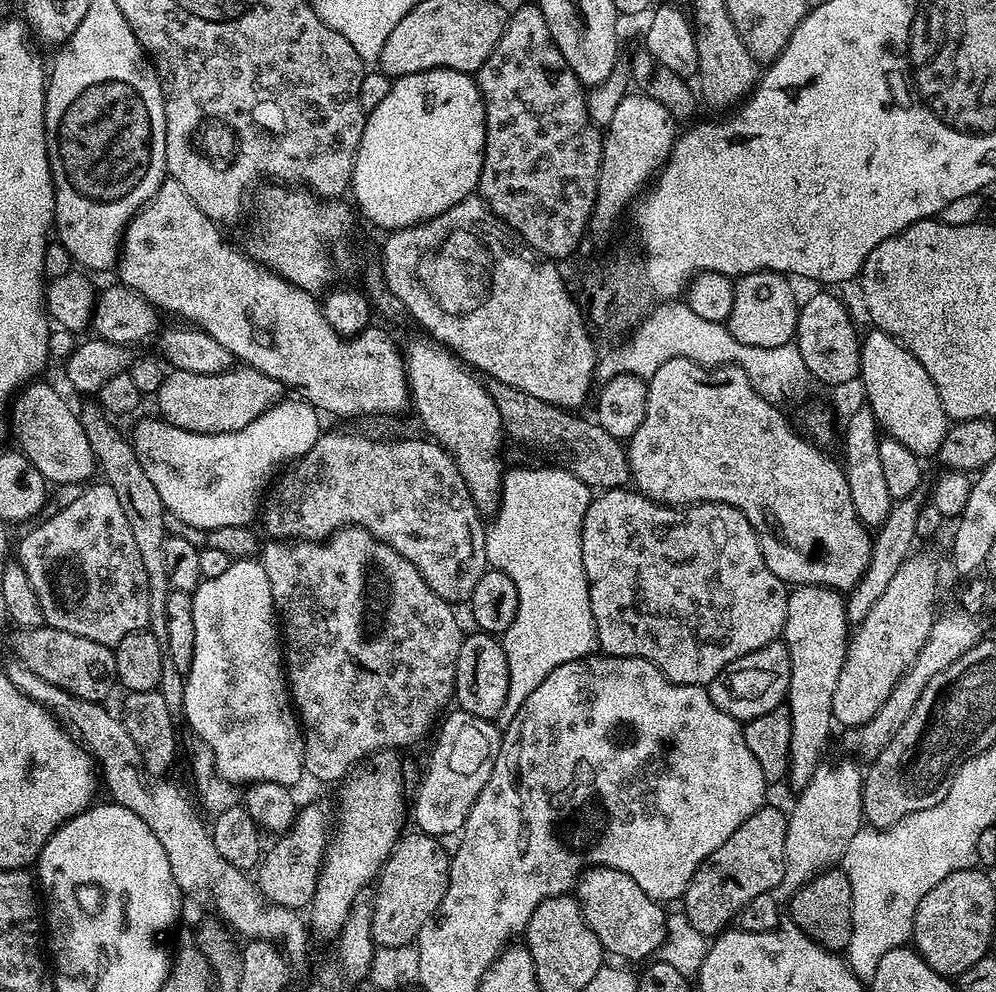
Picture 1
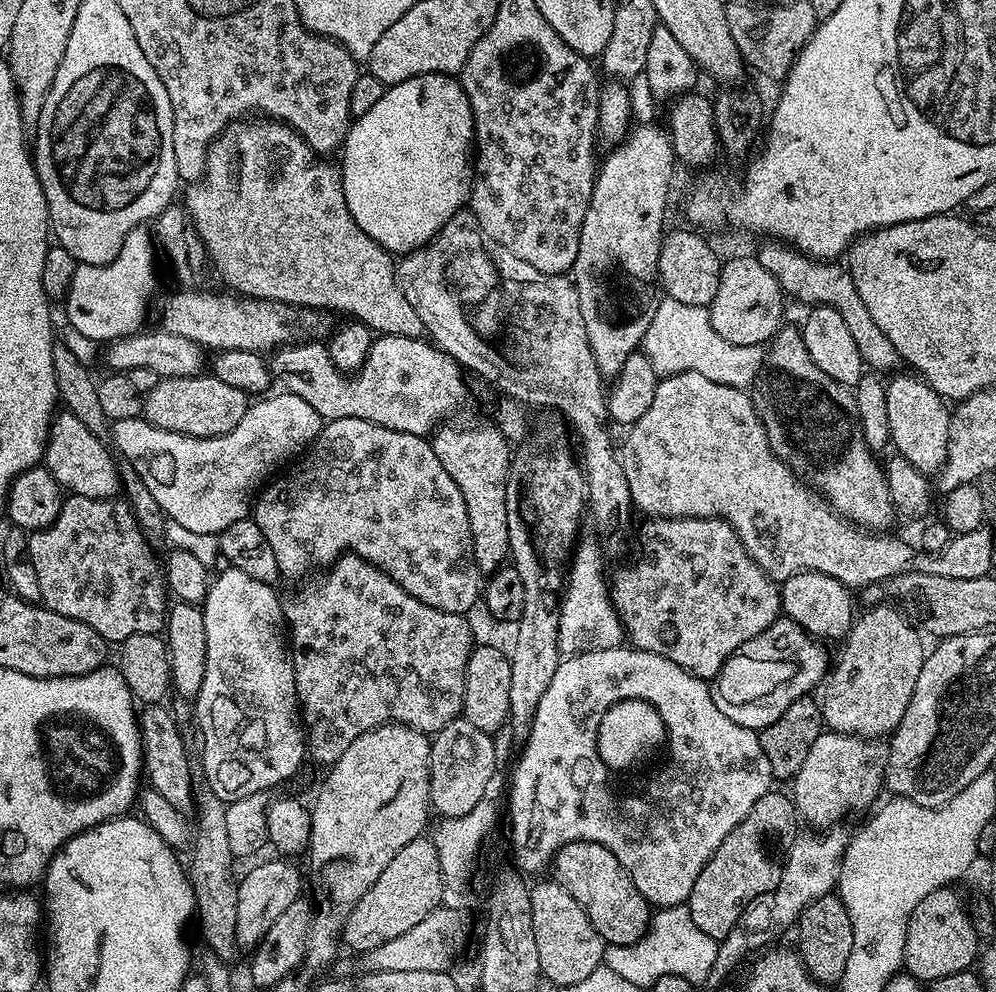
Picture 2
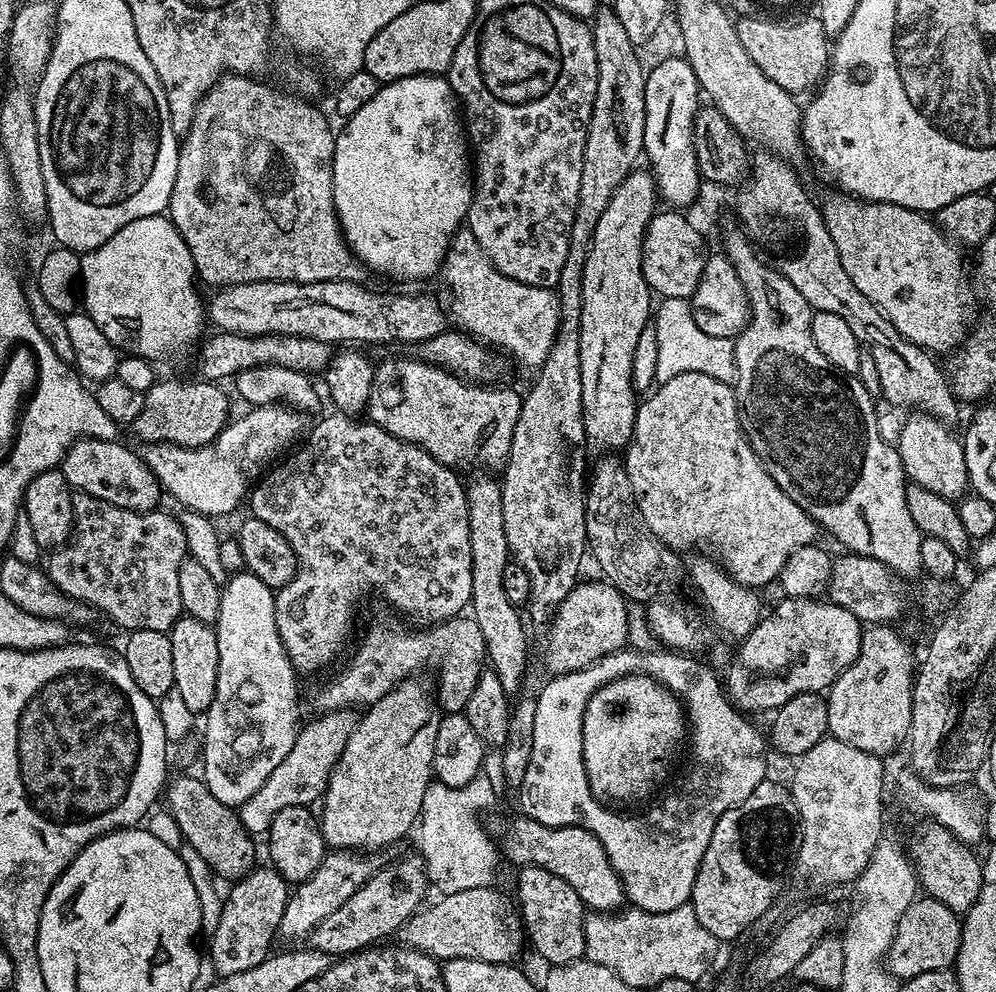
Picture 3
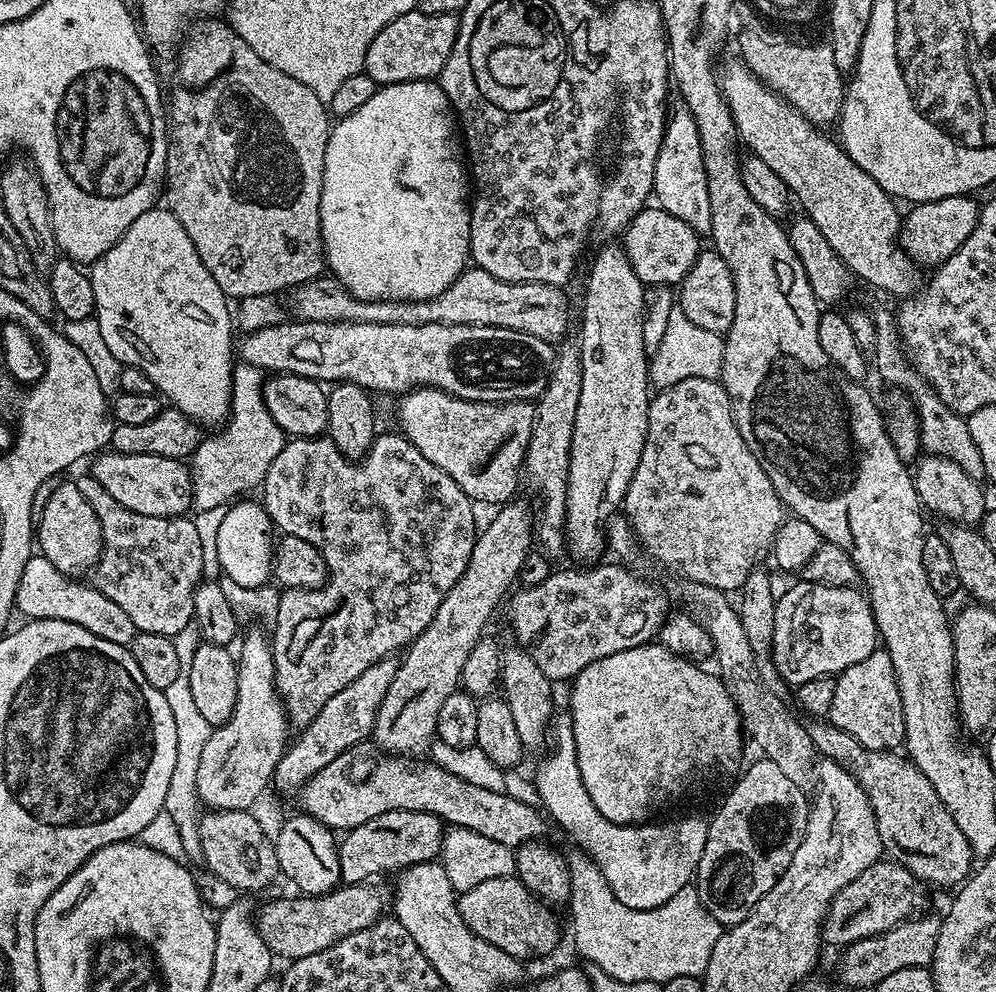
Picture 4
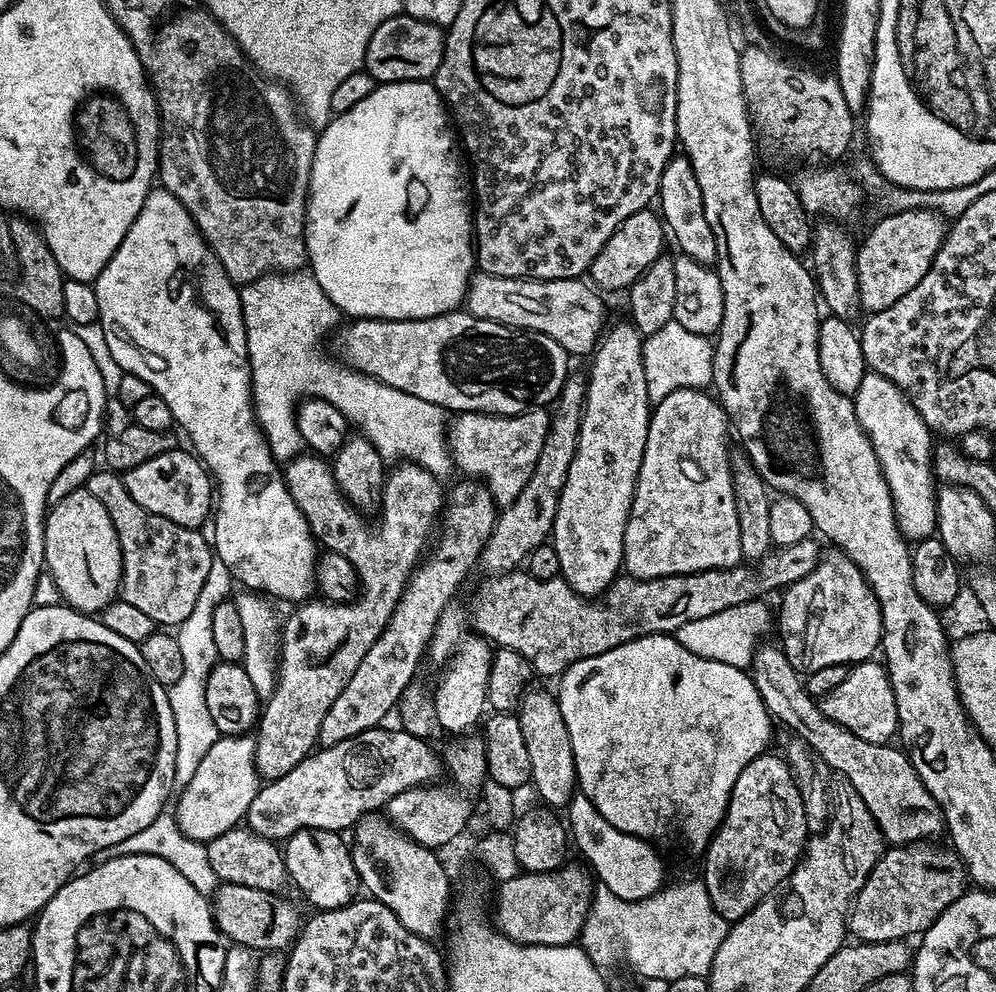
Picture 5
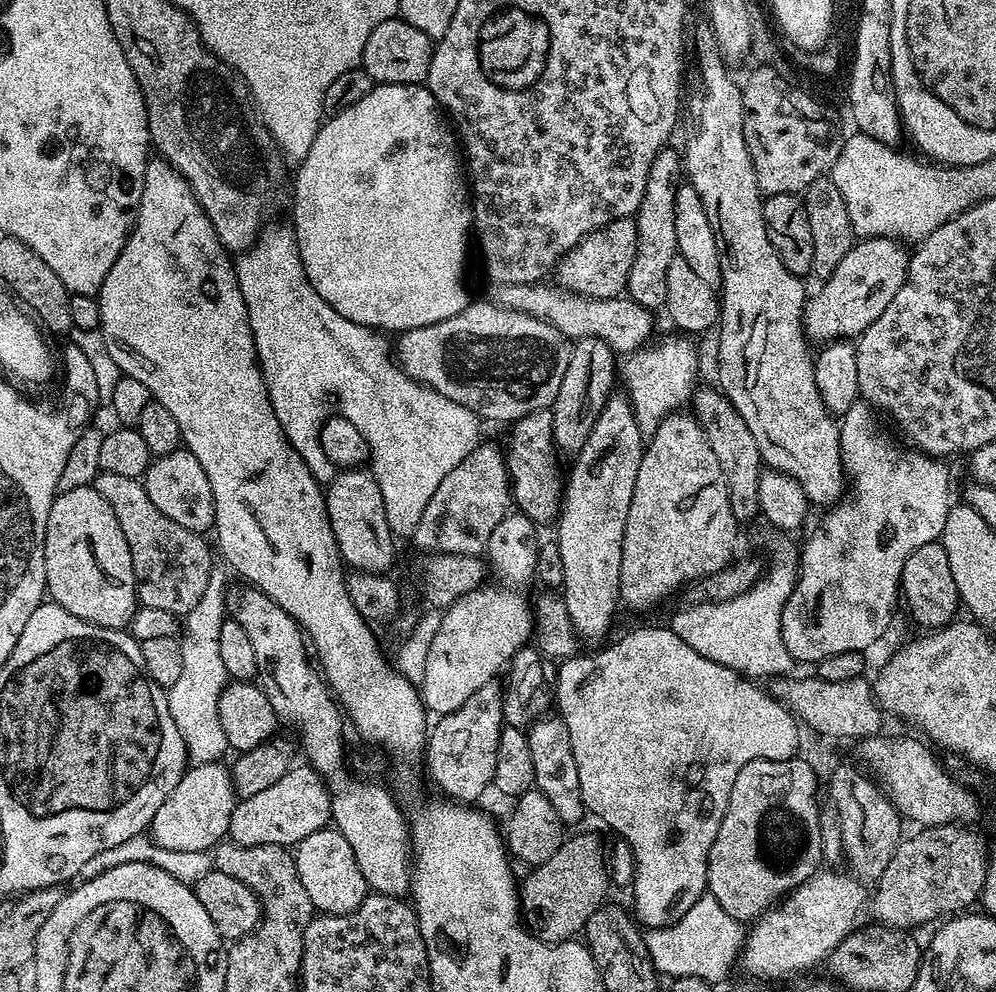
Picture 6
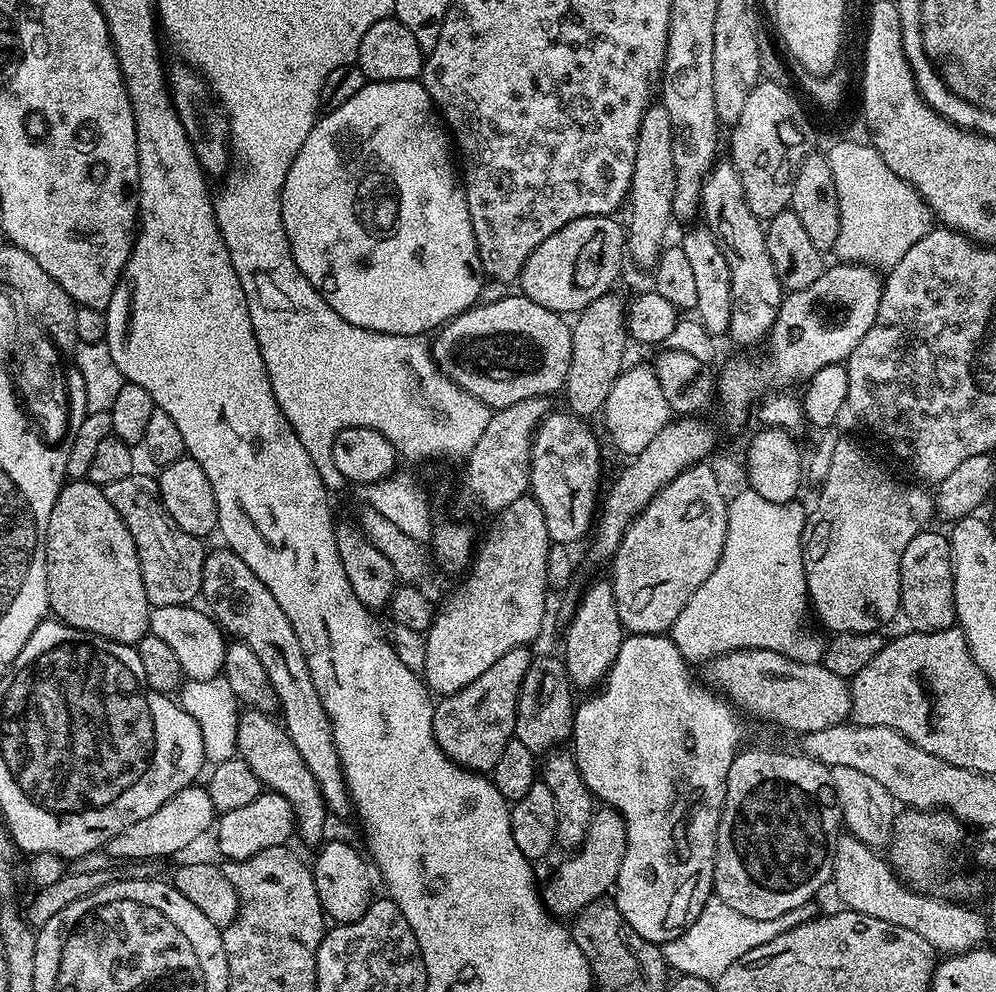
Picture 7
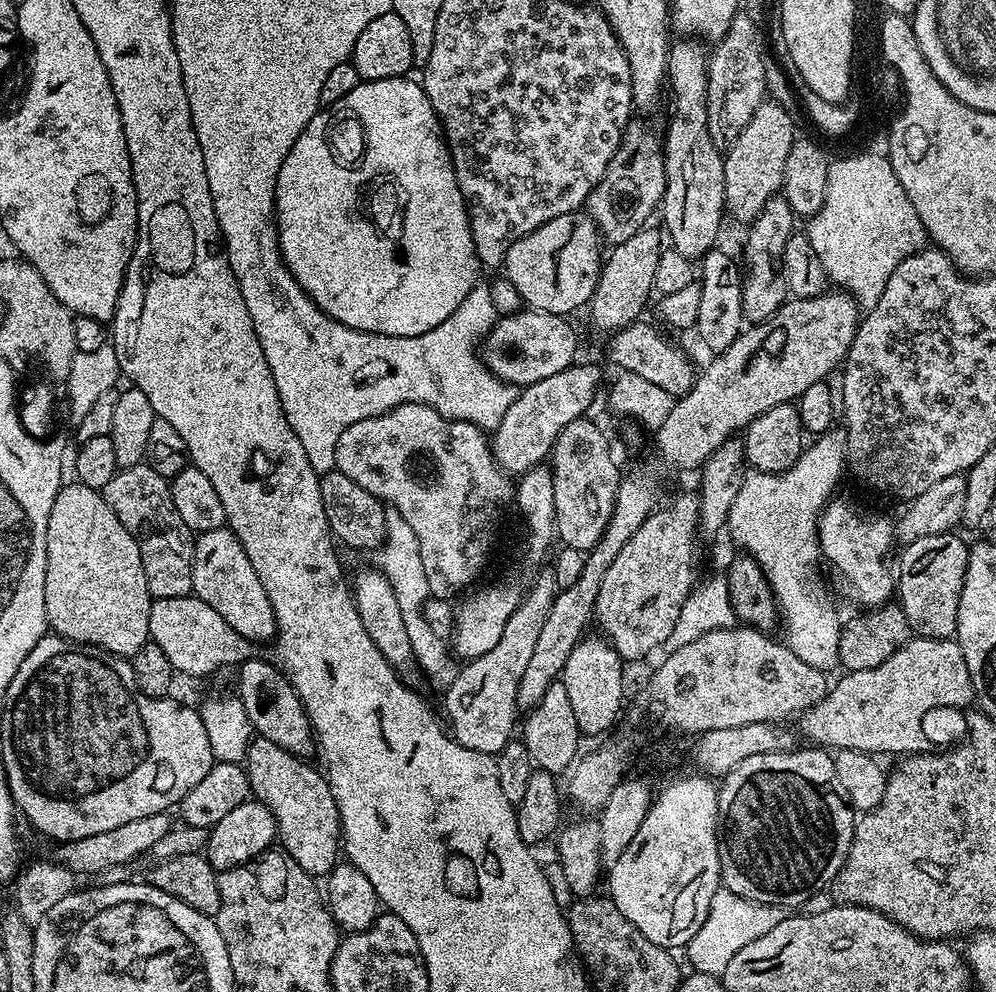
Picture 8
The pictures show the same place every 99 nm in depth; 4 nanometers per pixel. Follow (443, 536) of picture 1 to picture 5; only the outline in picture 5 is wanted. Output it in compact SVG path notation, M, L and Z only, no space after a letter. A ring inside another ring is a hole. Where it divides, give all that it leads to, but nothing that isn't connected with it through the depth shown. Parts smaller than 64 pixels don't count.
M301 454L283 465L284 485L290 492L290 498L294 498L300 513L306 518L312 535L325 549L341 552L354 566L358 581L358 595L354 602L325 602L320 598L312 598L307 602L297 603L293 607L296 609L288 617L283 617L282 627L279 629L279 669L276 673L276 691L272 697L263 701L262 711L258 717L258 731L254 736L256 772L265 781L282 778L282 774L294 770L298 762L312 755L320 739L322 718L326 718L330 706L334 706L334 698L342 694L354 670L358 670L358 662L366 658L366 650L370 650L370 646L378 642L378 634L382 634L386 622L390 622L390 614L394 614L404 593L404 586L425 555L430 537L441 519L442 509L446 503L446 492L445 489L440 489L441 481L438 477L417 464L400 462L393 468L396 469L393 472L391 469L387 473L384 493L380 496L378 505L380 521L377 524L367 524L360 517L363 515L340 493L340 487L332 477L327 459L315 454Z

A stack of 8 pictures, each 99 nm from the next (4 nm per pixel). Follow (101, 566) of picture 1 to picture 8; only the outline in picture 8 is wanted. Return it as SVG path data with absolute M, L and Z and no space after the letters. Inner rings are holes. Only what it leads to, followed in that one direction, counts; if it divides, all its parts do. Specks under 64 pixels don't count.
M148 463L121 468L102 489L105 502L118 514L118 522L130 530L142 554L146 586L153 598L182 598L192 590L192 563L194 562L194 534L174 510L172 485L169 477L158 474Z

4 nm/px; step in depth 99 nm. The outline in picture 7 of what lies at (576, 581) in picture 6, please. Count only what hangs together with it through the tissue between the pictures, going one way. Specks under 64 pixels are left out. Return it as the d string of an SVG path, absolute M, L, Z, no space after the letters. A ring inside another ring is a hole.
M611 579L596 580L580 596L580 605L568 624L564 634L564 652L562 659L564 669L568 671L568 679L577 689L597 687L607 676L614 658L618 658L618 650L622 646L626 633L614 602L614 590Z

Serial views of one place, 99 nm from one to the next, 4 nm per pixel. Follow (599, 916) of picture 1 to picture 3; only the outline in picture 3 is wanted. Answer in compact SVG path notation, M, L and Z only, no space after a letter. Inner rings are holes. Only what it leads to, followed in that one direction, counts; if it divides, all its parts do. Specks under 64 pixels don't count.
M523 814L517 817L517 820L509 822L504 837L499 837L498 840L503 853L508 854L510 863L516 864L515 866L542 866L542 870L558 874L558 878L574 886L585 909L594 912L614 912L625 907L626 897L620 875L614 870L602 842L598 842L598 838L590 834L590 830L578 826L551 828L542 826L542 822L534 822Z

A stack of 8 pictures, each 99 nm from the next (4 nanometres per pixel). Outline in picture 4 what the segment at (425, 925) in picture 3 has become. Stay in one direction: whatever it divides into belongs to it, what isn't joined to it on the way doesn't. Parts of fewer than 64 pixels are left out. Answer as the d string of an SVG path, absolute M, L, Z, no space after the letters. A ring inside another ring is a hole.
M515 875L490 878L473 889L459 893L456 901L458 910L478 938L506 950L514 959L529 962L535 956L548 956L560 944L560 924L551 907L534 896Z

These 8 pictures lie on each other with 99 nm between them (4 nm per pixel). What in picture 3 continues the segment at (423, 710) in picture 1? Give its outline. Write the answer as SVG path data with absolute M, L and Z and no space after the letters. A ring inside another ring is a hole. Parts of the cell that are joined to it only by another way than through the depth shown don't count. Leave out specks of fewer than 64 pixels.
M392 616L374 621L368 633L361 638L360 645L351 649L352 657L350 652L343 661L344 669L329 684L317 690L316 704L321 713L338 712L356 706L352 704L367 706L378 702L390 694L390 690L394 690L401 680L419 673L416 671L428 663L436 664L440 671L439 707L448 714L463 713L466 702L470 702L470 694L474 694L474 686L478 686L478 678L486 671L486 638L482 638L478 622L471 618L453 618L428 627L417 627L417 632L411 632L407 623Z

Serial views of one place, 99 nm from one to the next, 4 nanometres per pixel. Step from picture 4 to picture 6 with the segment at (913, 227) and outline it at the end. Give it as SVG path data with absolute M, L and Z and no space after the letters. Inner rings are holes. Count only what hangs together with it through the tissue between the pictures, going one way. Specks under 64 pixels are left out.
M870 236L860 238L855 241L850 250L850 254L846 254L846 258L842 258L842 262L838 262L838 270L834 270L823 281L824 284L816 293L807 297L804 305L804 335L809 341L831 342L833 340L843 340L845 338L859 337L864 332L870 322L874 322L874 318L878 318L878 314L882 314L882 310L886 310L886 306L890 306L890 301L894 299L894 294L898 294L898 290L902 290L902 286L908 277L908 257L909 249L899 240L891 240L889 236Z

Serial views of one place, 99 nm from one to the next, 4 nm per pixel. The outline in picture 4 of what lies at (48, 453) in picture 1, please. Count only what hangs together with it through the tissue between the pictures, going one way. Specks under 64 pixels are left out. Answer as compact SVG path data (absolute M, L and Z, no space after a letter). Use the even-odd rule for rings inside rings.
M111 450L97 455L92 462L90 475L117 502L122 502L126 510L151 516L183 516L189 511L187 508L192 504L194 485L187 463L154 454L122 454Z

